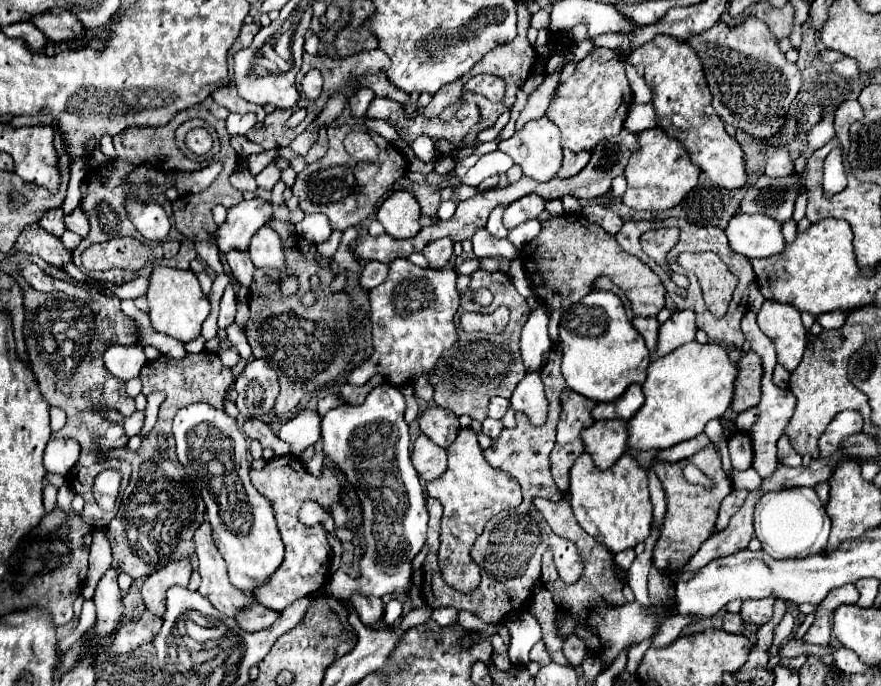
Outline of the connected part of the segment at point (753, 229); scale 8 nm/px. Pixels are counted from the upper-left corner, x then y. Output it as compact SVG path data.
M735 215L725 227L725 233L729 239L729 247L749 259L773 257L779 255L785 247L781 223L771 221L771 217L763 215Z

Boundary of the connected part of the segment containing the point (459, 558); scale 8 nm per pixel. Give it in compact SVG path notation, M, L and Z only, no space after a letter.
M461 429L455 443L447 447L449 467L447 471L427 483L427 495L435 497L443 505L443 519L441 519L441 547L439 547L439 567L443 581L461 591L471 593L479 585L479 567L471 561L469 549L473 541L483 533L485 523L505 509L515 509L521 505L521 487L515 477L507 475L505 471L493 469L477 443L477 435L473 429Z

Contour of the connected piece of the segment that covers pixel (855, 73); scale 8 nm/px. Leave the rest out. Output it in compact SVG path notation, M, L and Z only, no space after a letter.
M845 56L832 65L832 70L848 80L855 80L860 76L858 66L855 59Z

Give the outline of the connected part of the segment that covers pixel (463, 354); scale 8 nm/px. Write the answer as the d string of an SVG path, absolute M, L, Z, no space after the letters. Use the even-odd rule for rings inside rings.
M477 271L471 275L471 283L469 289L479 289L479 287L487 287L495 299L493 299L493 309L497 309L499 305L505 305L511 311L511 321L505 327L503 333L499 335L485 335L485 333L465 333L461 327L457 327L457 335L459 339L455 341L455 345L451 349L447 349L439 361L435 363L435 367L427 373L427 379L433 387L433 399L439 407L445 407L449 411L453 411L457 417L459 415L469 415L471 419L483 421L487 417L487 405L489 399L499 395L509 399L515 385L523 379L525 369L523 369L523 361L519 357L519 337L521 337L521 329L529 317L529 309L525 298L522 297L515 289L515 285L511 283L511 279L501 273L489 273L489 271Z

